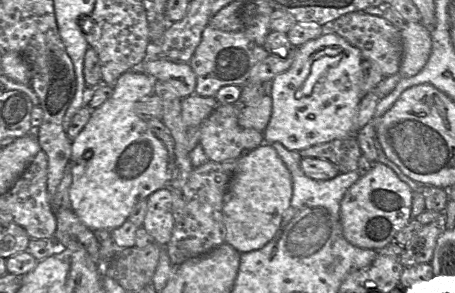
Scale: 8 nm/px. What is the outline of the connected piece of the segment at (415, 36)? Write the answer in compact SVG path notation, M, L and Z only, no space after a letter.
M408 22L401 29L401 78L417 75L426 65L432 50L430 31L421 22Z

